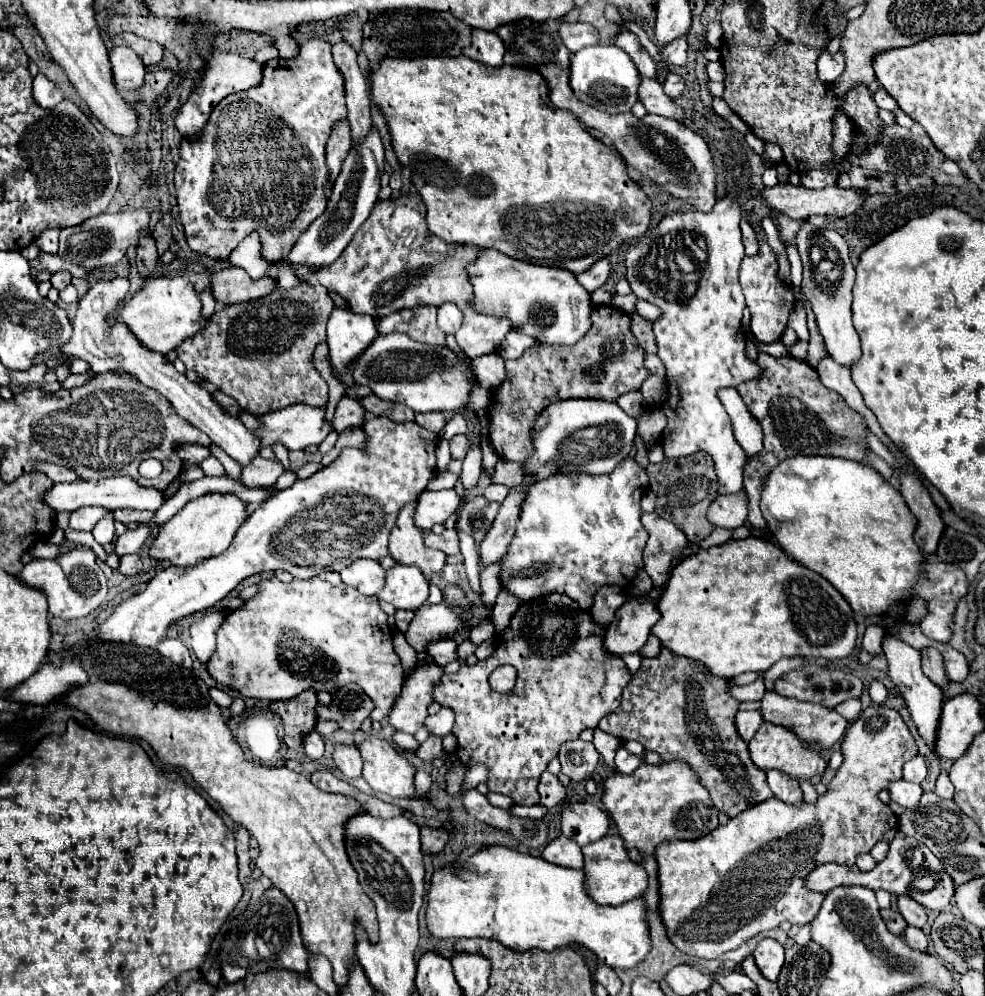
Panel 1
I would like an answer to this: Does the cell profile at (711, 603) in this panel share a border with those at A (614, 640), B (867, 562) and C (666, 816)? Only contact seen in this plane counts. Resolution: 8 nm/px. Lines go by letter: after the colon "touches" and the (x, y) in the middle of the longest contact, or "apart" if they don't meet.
A: touches (659, 616)
B: touches (816, 573)
C: apart

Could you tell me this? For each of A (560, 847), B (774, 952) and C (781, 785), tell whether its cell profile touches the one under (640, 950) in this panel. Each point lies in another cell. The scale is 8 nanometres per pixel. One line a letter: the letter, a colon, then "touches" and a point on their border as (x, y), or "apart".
A: touches (556, 864)
B: apart
C: apart

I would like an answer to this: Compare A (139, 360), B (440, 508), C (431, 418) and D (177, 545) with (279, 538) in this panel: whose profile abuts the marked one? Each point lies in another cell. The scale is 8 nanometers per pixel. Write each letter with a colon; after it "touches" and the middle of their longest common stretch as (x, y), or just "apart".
A: apart
B: touches (418, 494)
C: touches (424, 427)
D: touches (213, 555)

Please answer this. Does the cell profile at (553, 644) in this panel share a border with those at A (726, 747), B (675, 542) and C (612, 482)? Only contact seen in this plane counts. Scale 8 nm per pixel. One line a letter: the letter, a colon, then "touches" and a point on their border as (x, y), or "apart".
A: touches (618, 704)
B: apart
C: touches (559, 594)

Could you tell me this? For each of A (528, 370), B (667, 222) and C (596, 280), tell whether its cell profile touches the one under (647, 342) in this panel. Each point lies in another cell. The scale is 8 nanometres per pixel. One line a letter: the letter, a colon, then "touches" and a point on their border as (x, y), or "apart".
A: touches (634, 336)
B: touches (654, 336)
C: apart

